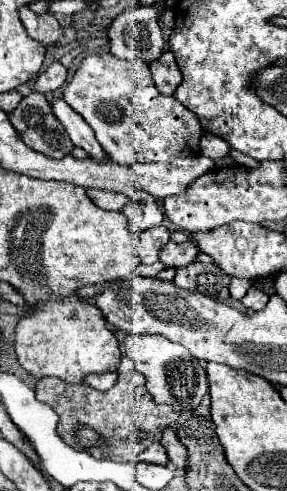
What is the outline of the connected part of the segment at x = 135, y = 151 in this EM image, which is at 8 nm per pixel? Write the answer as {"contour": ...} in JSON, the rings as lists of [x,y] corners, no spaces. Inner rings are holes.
{"contour":[[[92,54],[86,56],[64,88],[64,100],[86,120],[86,124],[94,130],[96,140],[108,154],[108,158],[120,166],[130,166],[138,162],[172,162],[180,156],[196,156],[200,154],[200,136],[202,126],[196,116],[186,110],[174,96],[162,96],[152,80],[146,62],[140,60],[120,60],[112,54]]]}

